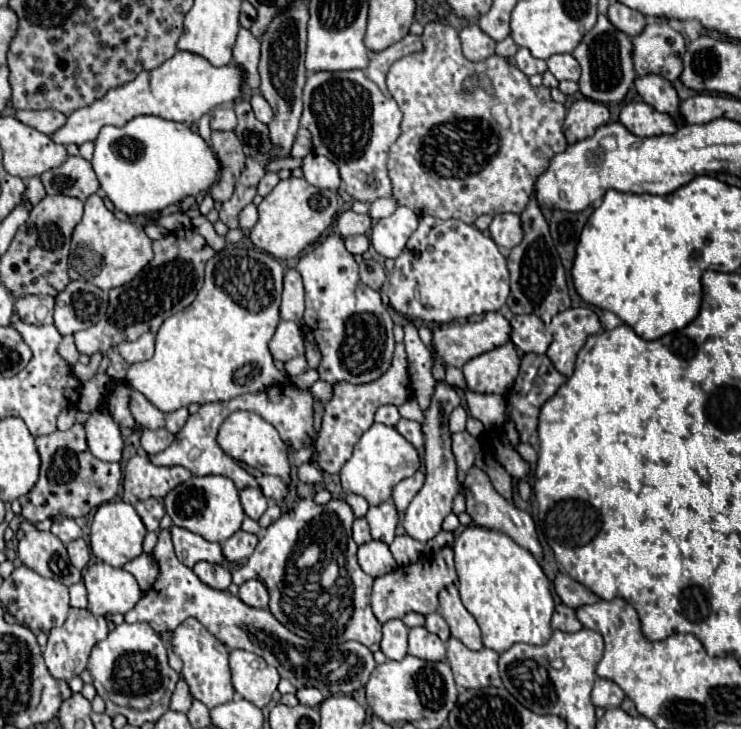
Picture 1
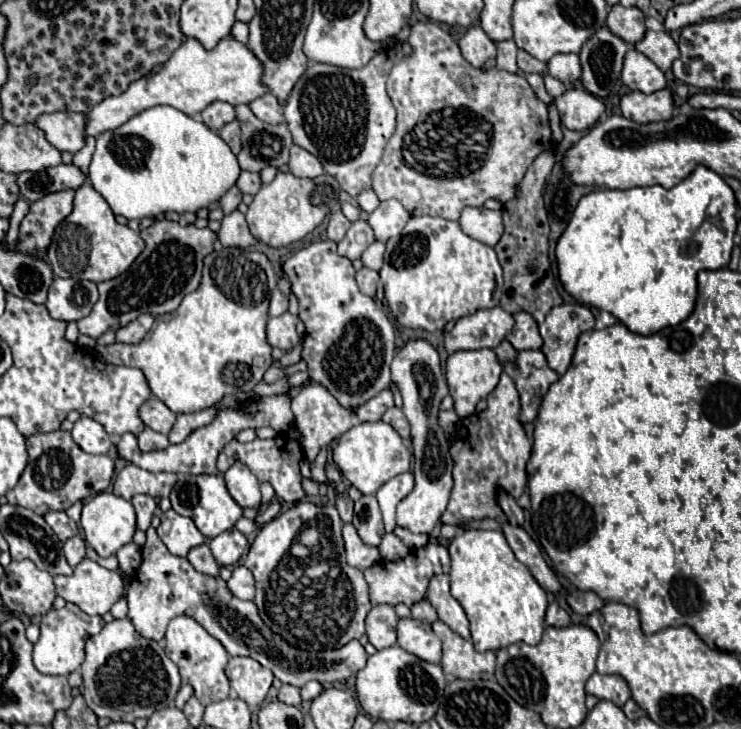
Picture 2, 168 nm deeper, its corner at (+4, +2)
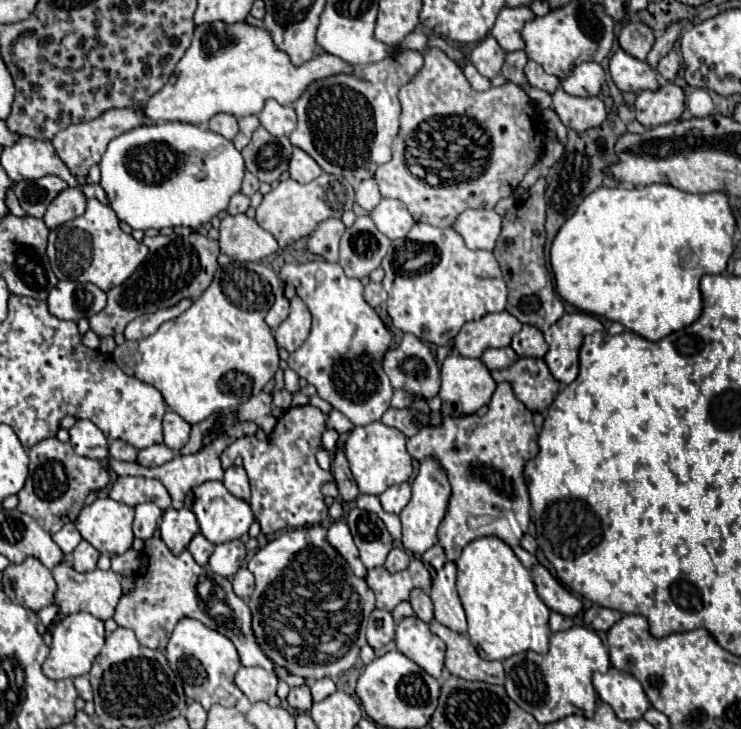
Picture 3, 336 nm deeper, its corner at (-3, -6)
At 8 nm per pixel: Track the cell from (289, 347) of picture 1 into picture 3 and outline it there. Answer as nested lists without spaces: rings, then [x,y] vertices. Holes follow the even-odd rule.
[[[296,296],[290,300],[290,316],[276,328],[274,338],[278,348],[294,352],[304,344],[310,334],[310,312],[306,304]]]

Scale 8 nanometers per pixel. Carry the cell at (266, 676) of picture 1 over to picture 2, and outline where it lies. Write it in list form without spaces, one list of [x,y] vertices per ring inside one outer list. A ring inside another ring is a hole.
[[[231,658],[225,674],[231,674],[231,688],[249,706],[259,706],[265,700],[273,682],[273,672],[269,668],[263,668],[253,658]]]

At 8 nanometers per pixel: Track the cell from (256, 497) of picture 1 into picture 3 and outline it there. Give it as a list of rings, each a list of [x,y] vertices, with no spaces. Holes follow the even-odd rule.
[[[238,466],[228,468],[224,472],[224,486],[236,498],[240,498],[244,502],[250,502],[250,480],[248,480],[244,468],[238,468]]]

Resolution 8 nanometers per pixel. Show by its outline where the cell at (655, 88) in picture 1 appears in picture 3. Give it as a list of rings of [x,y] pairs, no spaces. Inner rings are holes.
[[[618,50],[612,56],[610,74],[622,92],[642,92],[642,90],[656,92],[660,88],[656,78],[658,72],[648,62],[636,60],[624,50]]]

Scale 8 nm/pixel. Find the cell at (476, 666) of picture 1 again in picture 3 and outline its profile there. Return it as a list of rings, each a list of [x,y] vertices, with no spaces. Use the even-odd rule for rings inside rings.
[[[432,620],[430,630],[446,644],[446,670],[464,680],[504,684],[504,668],[498,660],[482,660],[468,636],[452,632],[440,622]]]

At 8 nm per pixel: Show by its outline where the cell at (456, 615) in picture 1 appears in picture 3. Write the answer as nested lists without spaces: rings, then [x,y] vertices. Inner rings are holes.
[[[446,562],[432,580],[430,588],[430,598],[434,602],[434,616],[440,624],[448,626],[454,632],[466,634],[468,624],[466,624],[466,614],[460,604],[460,598],[456,594],[456,564]]]

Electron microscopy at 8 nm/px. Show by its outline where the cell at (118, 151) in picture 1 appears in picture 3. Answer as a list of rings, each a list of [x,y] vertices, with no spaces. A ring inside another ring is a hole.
[[[158,122],[138,126],[114,138],[100,160],[100,170],[100,186],[104,188],[112,210],[116,212],[118,220],[126,222],[134,230],[160,230],[166,226],[198,228],[226,210],[228,200],[240,190],[244,160],[230,140],[212,130],[204,130],[188,122]]]

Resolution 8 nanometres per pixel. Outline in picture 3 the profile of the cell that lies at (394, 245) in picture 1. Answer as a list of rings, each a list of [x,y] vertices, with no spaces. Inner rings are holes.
[[[382,198],[382,202],[370,212],[370,218],[378,226],[378,230],[386,234],[390,240],[404,238],[410,232],[410,228],[416,224],[406,204],[392,198]]]

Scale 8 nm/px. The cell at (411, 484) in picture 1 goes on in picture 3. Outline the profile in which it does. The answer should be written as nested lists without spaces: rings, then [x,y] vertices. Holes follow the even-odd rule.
[[[408,482],[392,486],[380,494],[382,508],[386,512],[392,512],[392,514],[400,514],[402,508],[408,504],[408,500],[410,500],[410,484]]]

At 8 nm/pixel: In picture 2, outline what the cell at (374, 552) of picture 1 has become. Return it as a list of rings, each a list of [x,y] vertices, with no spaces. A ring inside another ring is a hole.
[[[343,524],[343,542],[345,542],[345,554],[349,566],[365,570],[375,562],[379,562],[379,550],[365,546],[351,524]]]

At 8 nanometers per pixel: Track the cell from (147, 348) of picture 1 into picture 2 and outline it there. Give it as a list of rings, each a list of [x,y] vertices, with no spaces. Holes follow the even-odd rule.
[[[139,316],[137,320],[129,322],[125,328],[117,330],[117,340],[127,344],[137,344],[143,340],[143,336],[149,332],[155,316]]]

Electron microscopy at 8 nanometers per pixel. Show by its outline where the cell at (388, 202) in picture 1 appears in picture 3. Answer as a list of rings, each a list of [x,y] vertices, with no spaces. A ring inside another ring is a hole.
[[[374,178],[364,180],[356,186],[356,202],[366,210],[372,212],[378,204],[380,204],[380,192],[378,192],[378,184]]]

